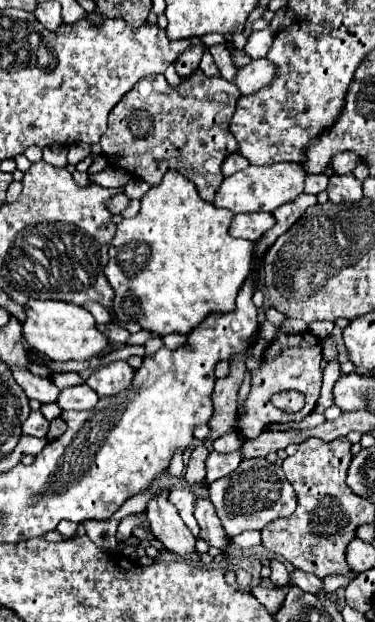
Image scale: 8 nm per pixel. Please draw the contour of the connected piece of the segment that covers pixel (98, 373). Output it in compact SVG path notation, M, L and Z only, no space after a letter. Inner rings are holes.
M118 360L96 368L86 380L86 384L92 386L96 394L102 398L102 396L112 396L122 392L126 386L132 384L132 378L134 378L134 370L130 368L130 364Z

